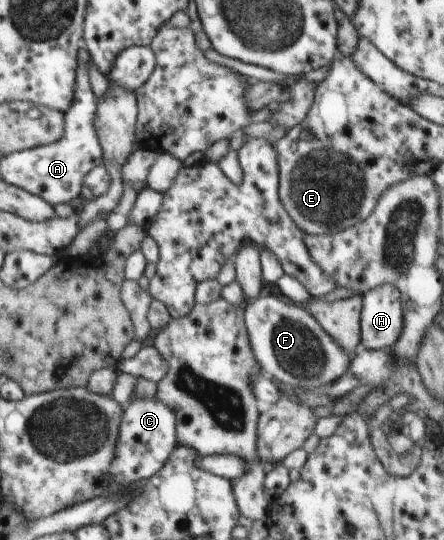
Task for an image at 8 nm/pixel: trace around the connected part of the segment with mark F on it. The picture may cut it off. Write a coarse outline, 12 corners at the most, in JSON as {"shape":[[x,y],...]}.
{"shape":[[305,306],[244,309],[263,373],[301,390],[339,379],[346,352]]}

